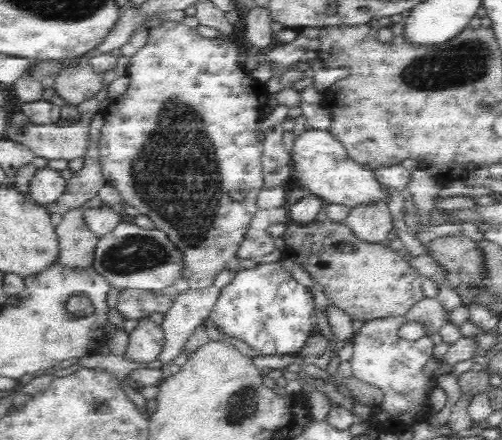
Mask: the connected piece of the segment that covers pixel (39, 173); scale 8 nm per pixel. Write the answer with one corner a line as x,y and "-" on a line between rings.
50,167
36,169
29,184
29,197
41,206
50,205
64,193
66,181
59,171

